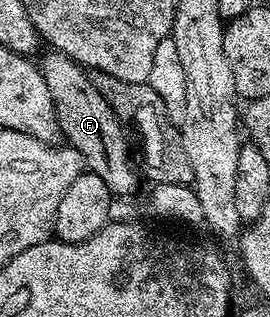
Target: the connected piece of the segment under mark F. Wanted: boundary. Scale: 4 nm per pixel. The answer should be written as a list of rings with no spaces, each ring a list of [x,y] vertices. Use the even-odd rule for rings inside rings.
[[[49,49],[46,52],[39,59],[39,66],[55,105],[57,126],[64,142],[81,154],[88,170],[103,177],[103,182],[114,197],[132,196],[132,191],[137,187],[137,179],[139,180],[139,171],[135,166],[134,156],[133,159],[129,156],[130,136],[126,128],[111,105],[103,101],[99,89],[95,89],[95,85],[89,80],[86,68],[61,51]]]

